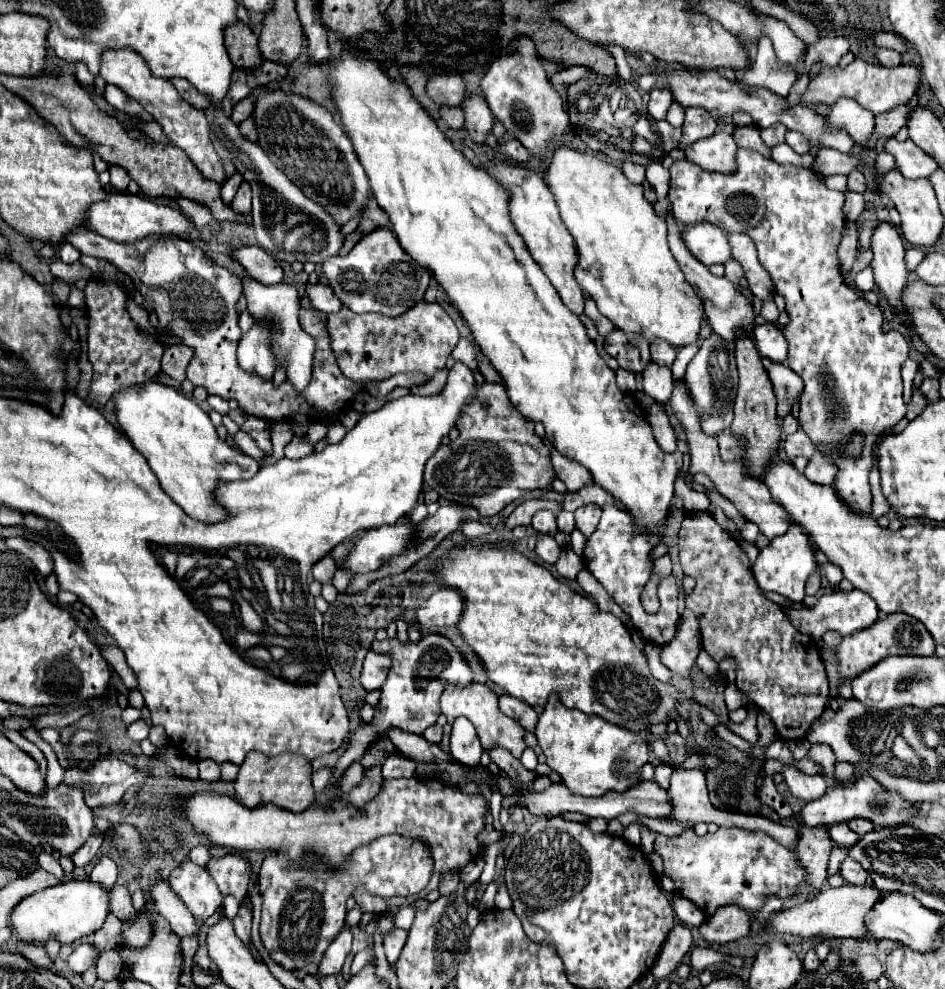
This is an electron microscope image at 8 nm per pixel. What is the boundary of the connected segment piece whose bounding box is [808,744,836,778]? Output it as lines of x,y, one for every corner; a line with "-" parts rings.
812,744
808,756
818,762
824,770
826,770
826,776
832,778
834,776
834,762
836,762
836,756
832,752
832,748
828,744

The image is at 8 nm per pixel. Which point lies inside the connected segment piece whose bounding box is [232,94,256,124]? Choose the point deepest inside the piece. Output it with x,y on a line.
243,109

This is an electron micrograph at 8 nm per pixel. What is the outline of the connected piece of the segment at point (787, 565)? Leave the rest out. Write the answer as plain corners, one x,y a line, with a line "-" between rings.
792,524
792,528
784,536
776,536
770,540
766,548
760,550
758,558
752,564
752,574
762,592
778,592
794,602
802,602
806,578
818,568
814,560
814,548
810,536
804,532
800,524

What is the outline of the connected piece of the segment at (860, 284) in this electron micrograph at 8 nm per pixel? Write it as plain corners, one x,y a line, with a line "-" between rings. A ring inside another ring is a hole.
870,266
866,267
865,269
861,270
858,274
858,282
855,279
855,285
864,292
870,291
871,288
874,286
874,278
873,278
873,271

